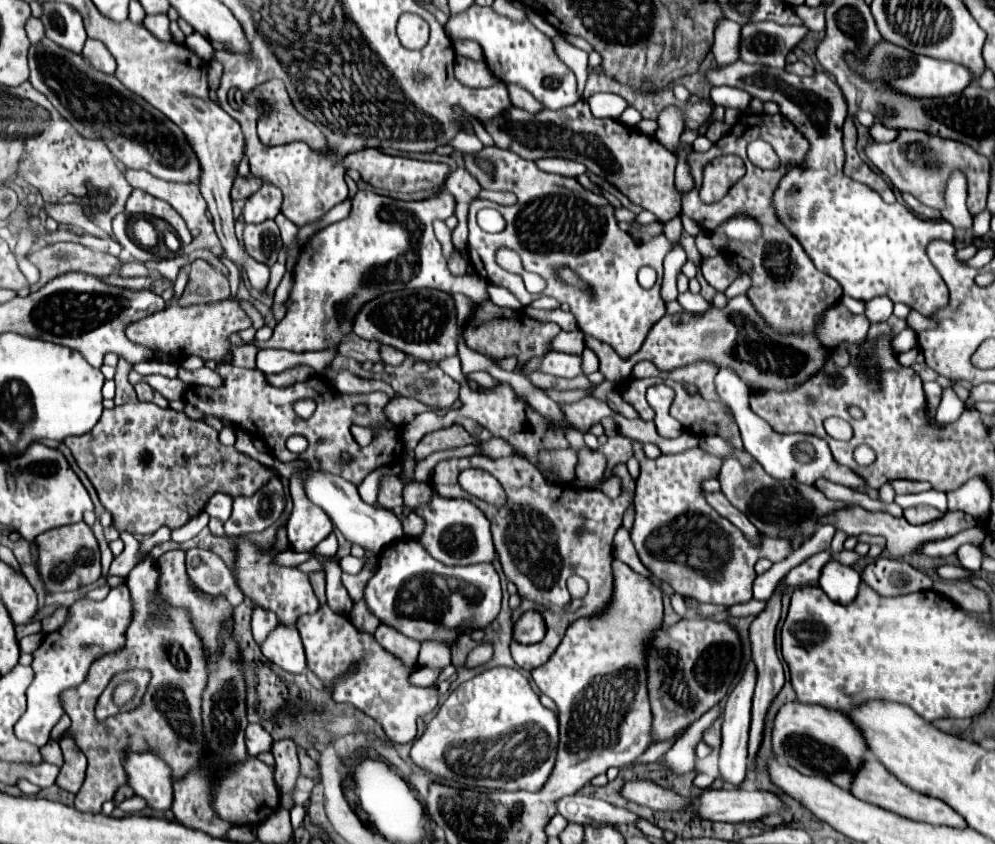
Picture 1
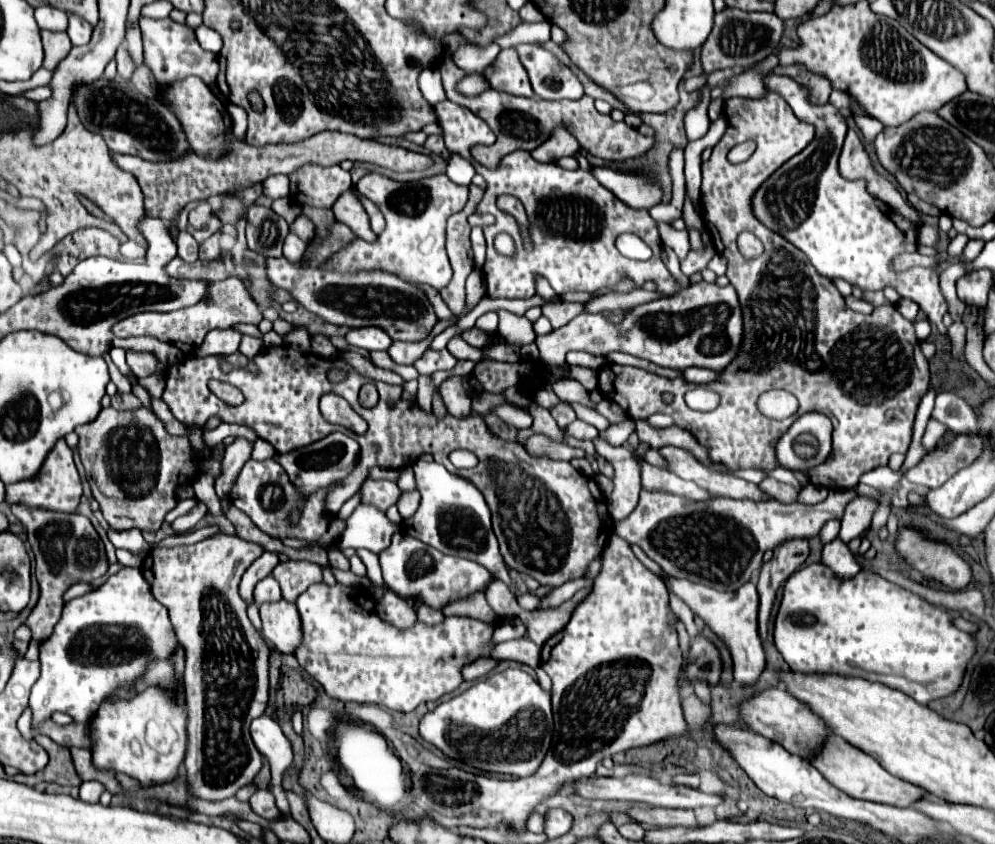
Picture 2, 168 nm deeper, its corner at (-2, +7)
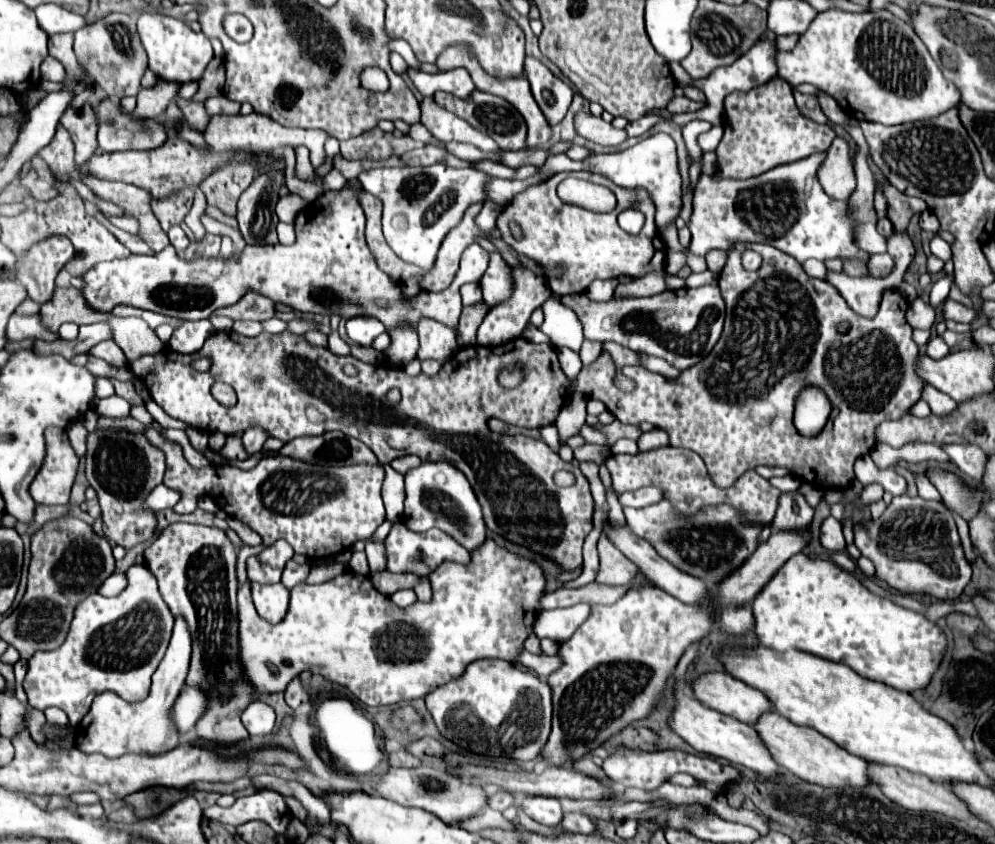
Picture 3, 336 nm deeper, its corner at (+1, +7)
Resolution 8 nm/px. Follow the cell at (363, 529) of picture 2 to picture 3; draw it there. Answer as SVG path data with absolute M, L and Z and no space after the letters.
M368 541L364 551L366 551L368 563L370 563L370 571L372 569L384 569L384 559L386 559L384 543L380 543L380 541Z

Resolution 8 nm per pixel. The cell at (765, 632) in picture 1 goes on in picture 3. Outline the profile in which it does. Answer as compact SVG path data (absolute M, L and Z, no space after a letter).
M798 491L782 493L778 511L770 527L774 531L796 531L796 529L804 531L810 527L812 515L814 515L814 509L806 503L806 499Z

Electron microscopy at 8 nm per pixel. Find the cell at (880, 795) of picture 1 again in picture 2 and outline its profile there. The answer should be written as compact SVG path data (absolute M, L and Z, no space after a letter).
M837 735L827 737L827 745L823 745L823 753L819 753L819 757L815 757L815 761L809 761L809 763L817 767L819 773L823 773L827 781L831 781L831 785L835 785L837 789L841 789L843 793L855 799L865 799L865 801L885 803L885 805L895 805L895 807L909 807L913 801L921 799L925 793L917 785L907 783L899 777L893 777L873 757L869 757L867 753L863 753L861 749L853 747L851 743L847 743L845 739Z

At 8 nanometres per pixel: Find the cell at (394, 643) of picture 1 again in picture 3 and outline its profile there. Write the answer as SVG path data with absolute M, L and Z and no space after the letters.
M404 589L404 591L400 591L400 593L394 593L390 599L392 599L392 603L394 603L396 607L406 609L406 607L410 607L410 605L416 603L416 593Z

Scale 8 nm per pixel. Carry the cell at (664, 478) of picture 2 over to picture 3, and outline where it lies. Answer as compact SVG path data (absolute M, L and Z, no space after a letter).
M642 487L642 489L630 491L630 493L618 495L618 501L628 507L646 507L646 505L658 503L660 499L664 499L664 491L658 487Z

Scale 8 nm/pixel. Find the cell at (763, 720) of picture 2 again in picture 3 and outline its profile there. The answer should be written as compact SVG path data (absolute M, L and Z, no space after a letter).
M706 673L692 683L692 689L694 689L694 695L700 703L704 703L710 709L720 711L724 715L730 715L742 723L748 723L748 725L754 725L764 713L774 711L772 701L762 691L746 685L744 681L740 681L728 673Z

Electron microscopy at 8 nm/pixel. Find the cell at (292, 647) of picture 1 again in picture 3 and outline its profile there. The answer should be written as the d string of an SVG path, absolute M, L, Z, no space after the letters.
M252 583L252 601L256 605L258 615L264 621L276 625L288 613L290 591L284 589L282 583L276 583L276 585L256 585L256 583Z

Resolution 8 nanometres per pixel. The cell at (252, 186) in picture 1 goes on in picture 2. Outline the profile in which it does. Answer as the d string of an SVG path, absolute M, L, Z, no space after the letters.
M323 131L313 137L307 137L305 141L299 143L279 143L279 145L247 145L245 141L233 137L231 139L231 149L227 149L227 157L219 157L219 161L211 161L211 157L199 157L193 149L185 153L185 157L179 157L175 161L161 161L161 163L151 163L143 161L141 157L135 155L113 155L113 161L123 169L135 175L139 181L143 195L145 195L145 209L147 211L157 211L157 213L147 213L149 217L159 217L163 221L175 219L179 211L189 203L189 201L199 201L199 199L209 199L211 195L221 195L221 193L233 193L233 191L243 191L245 187L265 181L269 175L277 173L293 173L295 169L301 169L303 165L321 165L321 167L331 167L341 163L343 159L351 161L369 161L381 167L389 167L397 173L401 171L421 171L425 169L431 159L421 153L407 151L397 145L383 145L373 139L359 139L349 133L339 133L339 131Z

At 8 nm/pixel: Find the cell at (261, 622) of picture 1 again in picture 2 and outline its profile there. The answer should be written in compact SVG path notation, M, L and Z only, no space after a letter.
M267 575L265 579L261 579L255 587L255 603L261 605L265 601L279 601L281 599L281 589L279 583L275 581L275 577Z

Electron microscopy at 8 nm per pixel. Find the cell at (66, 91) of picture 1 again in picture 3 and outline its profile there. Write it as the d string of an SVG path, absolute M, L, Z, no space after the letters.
M110 97L98 101L94 107L98 117L98 143L102 151L148 151L164 145L168 133L156 119L136 119L134 113L124 113L118 101Z

